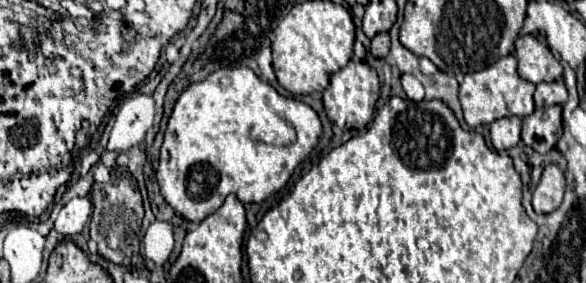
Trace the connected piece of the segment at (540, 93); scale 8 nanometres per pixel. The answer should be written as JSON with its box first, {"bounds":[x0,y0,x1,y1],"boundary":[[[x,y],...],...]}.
{"bounds":[535,79,567,109],"boundary":[[[563,79],[553,83],[539,83],[535,91],[535,107],[545,109],[549,105],[563,105],[567,101],[567,87]]]}

